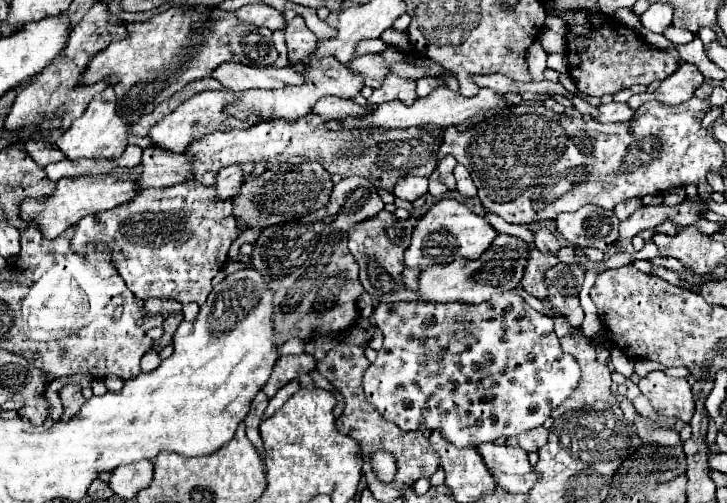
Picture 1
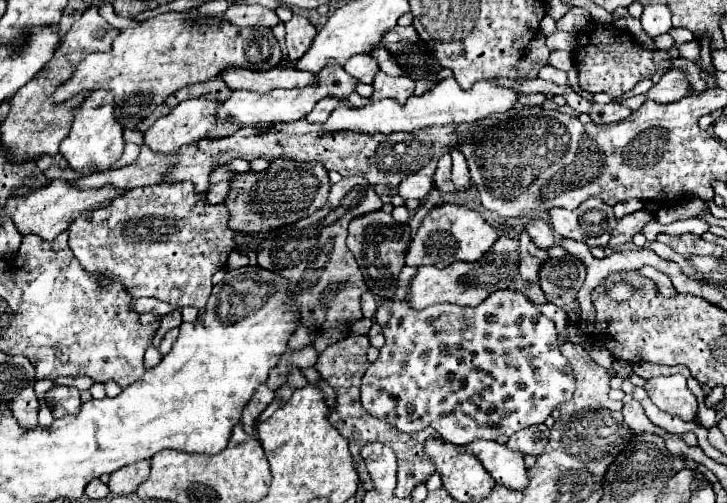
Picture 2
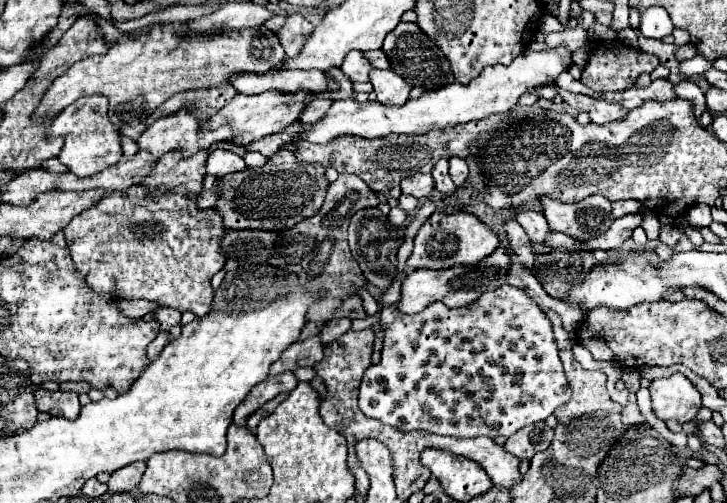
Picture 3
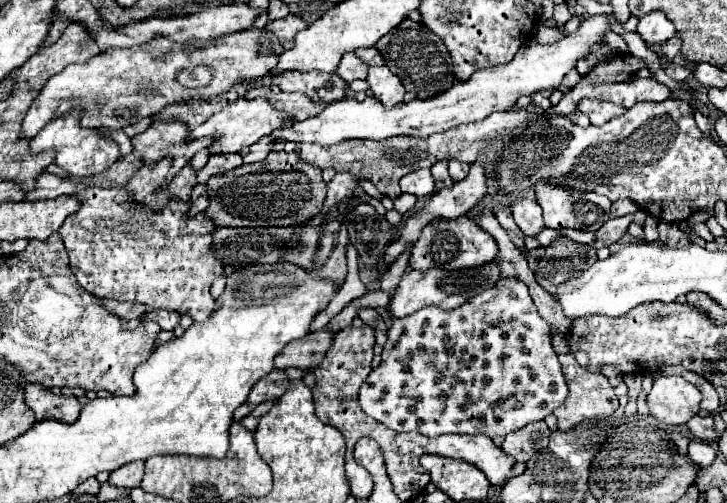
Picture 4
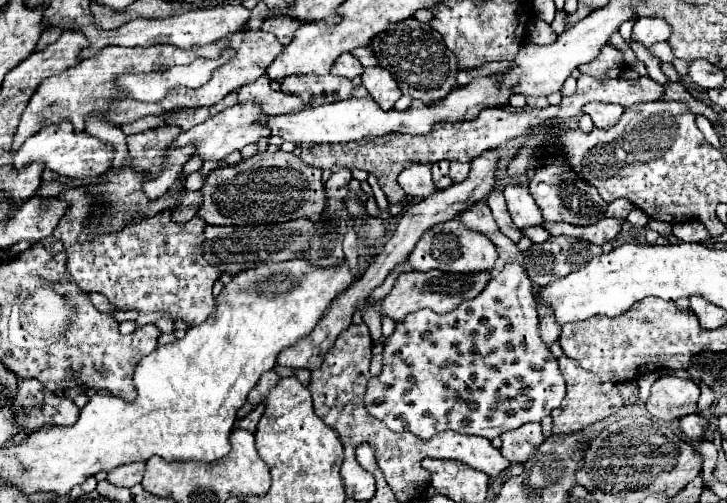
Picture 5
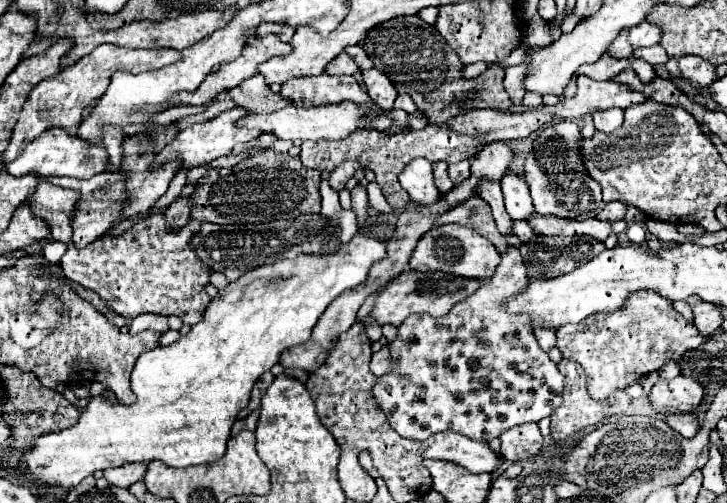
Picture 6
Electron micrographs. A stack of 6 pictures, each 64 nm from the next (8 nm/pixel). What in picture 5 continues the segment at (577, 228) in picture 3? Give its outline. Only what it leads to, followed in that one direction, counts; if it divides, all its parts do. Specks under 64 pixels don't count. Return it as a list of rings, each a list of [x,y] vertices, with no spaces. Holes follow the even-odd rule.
[[[550,156],[550,160],[546,160],[544,168],[532,172],[528,188],[530,188],[530,194],[534,196],[536,204],[542,210],[544,222],[550,222],[550,224],[568,222],[574,226],[588,226],[588,224],[596,224],[606,214],[608,202],[600,198],[596,188],[582,184],[582,180],[578,180],[578,176],[574,176],[570,170],[566,170],[562,156]]]

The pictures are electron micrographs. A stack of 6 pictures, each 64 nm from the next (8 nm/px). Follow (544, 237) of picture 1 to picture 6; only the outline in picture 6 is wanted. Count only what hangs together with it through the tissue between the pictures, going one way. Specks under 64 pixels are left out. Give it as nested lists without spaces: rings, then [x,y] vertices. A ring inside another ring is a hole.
[[[506,174],[500,184],[506,200],[506,210],[512,220],[528,220],[532,214],[536,214],[528,184],[518,174]]]

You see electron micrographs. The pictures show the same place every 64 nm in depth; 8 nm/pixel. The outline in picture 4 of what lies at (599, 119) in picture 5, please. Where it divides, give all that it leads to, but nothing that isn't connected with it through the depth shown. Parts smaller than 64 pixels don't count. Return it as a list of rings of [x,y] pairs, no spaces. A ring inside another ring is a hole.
[[[584,98],[578,102],[578,110],[584,112],[590,122],[594,126],[602,126],[606,124],[608,120],[616,118],[616,116],[622,116],[626,112],[626,108],[618,106],[618,104],[612,104],[612,102],[604,102],[604,100],[590,100],[590,98]]]

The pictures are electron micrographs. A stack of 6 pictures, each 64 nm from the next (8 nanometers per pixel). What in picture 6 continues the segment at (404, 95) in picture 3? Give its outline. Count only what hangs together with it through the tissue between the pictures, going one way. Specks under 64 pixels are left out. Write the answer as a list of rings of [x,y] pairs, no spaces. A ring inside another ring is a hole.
[[[372,68],[372,70],[364,70],[362,72],[362,82],[366,84],[366,90],[368,90],[368,96],[372,98],[374,104],[378,104],[382,110],[390,110],[394,106],[394,100],[398,96],[394,84],[390,82],[390,78]]]

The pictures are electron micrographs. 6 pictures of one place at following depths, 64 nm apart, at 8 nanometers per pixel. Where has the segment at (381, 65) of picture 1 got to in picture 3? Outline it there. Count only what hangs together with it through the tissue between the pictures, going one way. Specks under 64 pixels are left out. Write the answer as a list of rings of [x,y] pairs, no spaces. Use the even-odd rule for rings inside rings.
[[[358,50],[350,52],[342,64],[342,72],[352,80],[352,82],[368,82],[368,74],[372,70],[372,64],[366,60],[366,56]]]

